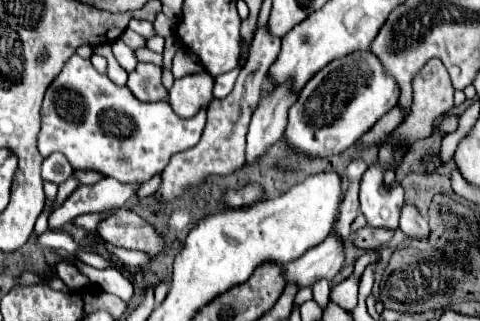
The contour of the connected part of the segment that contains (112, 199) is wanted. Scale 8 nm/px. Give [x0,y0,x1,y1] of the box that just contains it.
[49,178,139,230]

